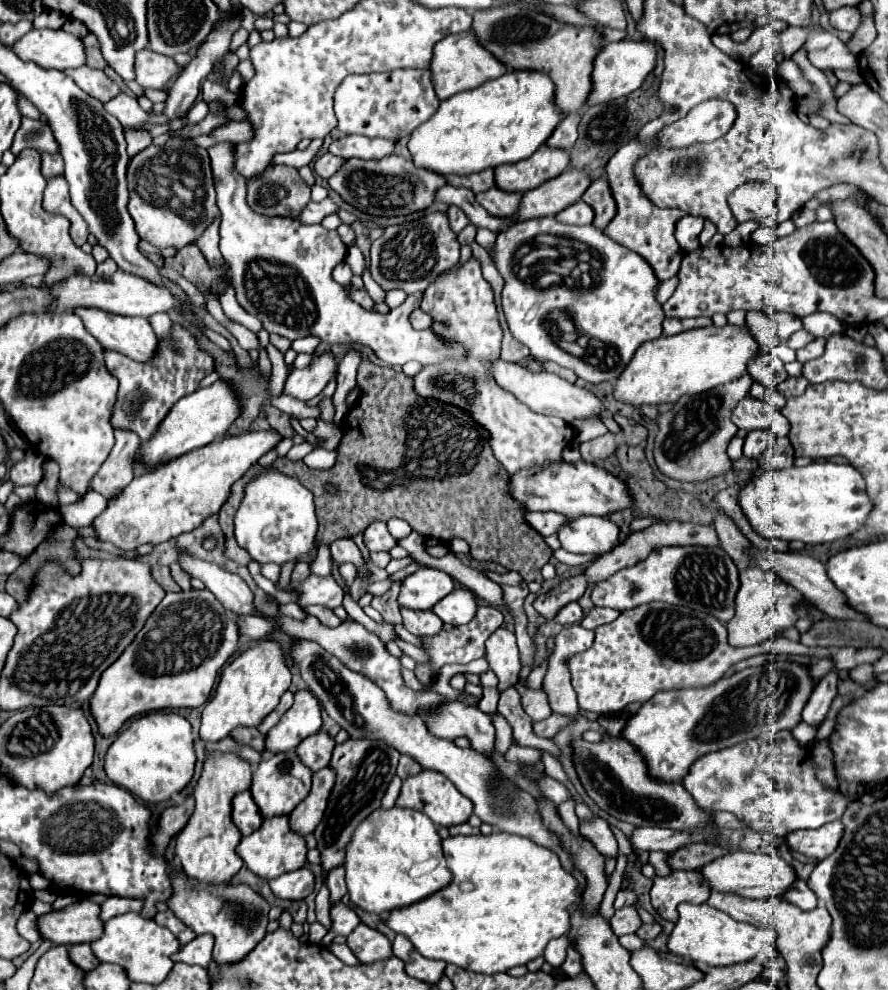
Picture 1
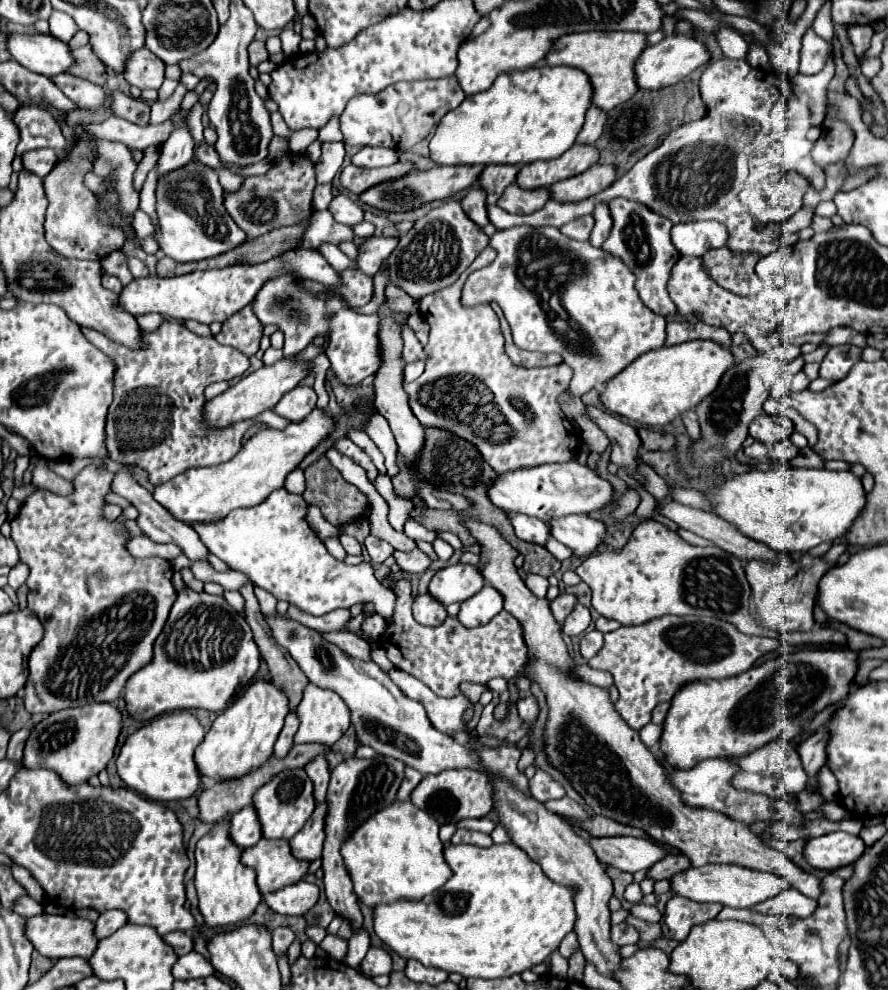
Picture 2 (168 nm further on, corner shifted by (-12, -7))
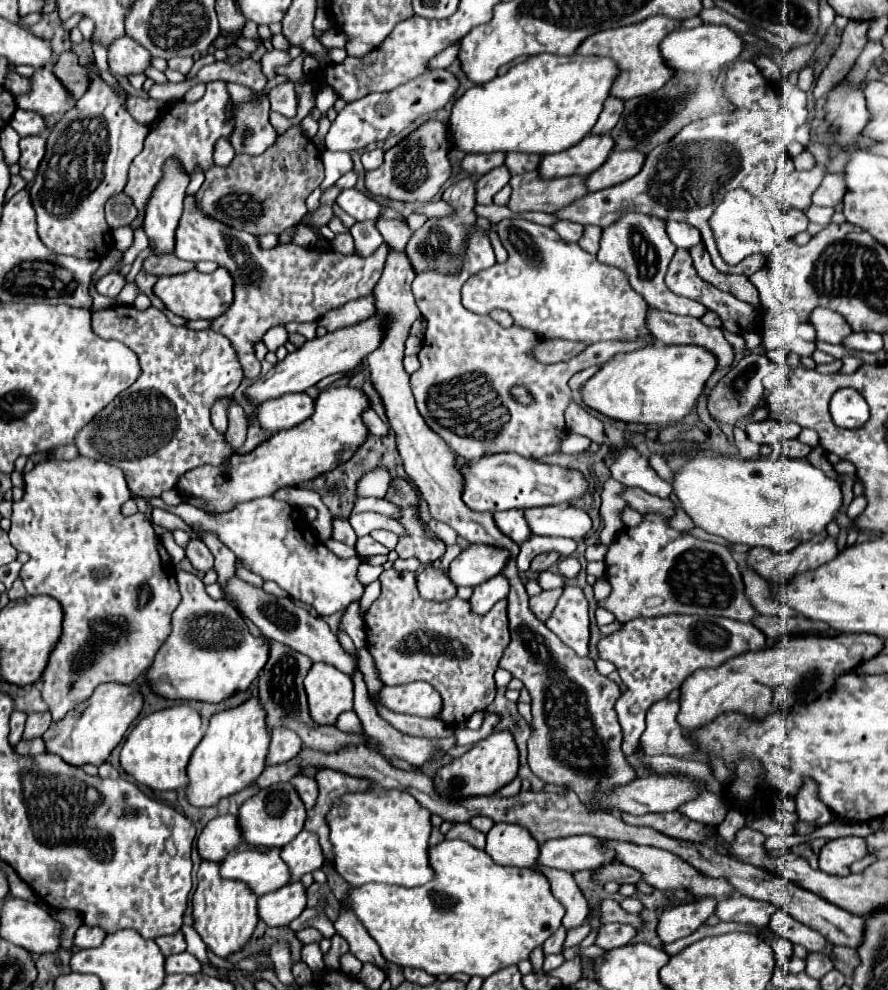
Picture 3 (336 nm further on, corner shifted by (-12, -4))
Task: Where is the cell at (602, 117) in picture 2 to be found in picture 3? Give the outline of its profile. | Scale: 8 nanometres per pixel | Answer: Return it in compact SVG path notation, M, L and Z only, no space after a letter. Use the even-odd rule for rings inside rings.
M607 97L605 105L603 105L603 111L601 111L595 127L591 129L591 133L595 133L595 135L609 133L615 127L615 123L619 121L621 111L623 111L623 101L615 99L615 97Z

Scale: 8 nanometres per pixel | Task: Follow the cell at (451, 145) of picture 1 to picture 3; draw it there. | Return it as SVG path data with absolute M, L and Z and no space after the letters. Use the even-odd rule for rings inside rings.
M535 55L505 75L475 85L453 103L447 123L455 149L463 153L559 153L579 143L595 125L617 67L609 57Z

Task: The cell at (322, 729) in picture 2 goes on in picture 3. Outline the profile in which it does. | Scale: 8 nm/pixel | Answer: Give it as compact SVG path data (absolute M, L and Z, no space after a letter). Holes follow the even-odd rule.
M315 663L305 677L305 691L317 725L335 725L341 713L353 709L353 681L331 665Z

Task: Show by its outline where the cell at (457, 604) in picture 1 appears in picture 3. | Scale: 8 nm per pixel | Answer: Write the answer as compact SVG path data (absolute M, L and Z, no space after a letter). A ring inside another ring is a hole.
M495 575L495 577L491 577L489 581L485 581L485 583L481 583L479 587L473 589L473 595L471 595L471 599L469 599L471 611L477 613L477 615L489 613L491 607L493 607L497 601L501 601L501 599L507 597L507 593L509 593L509 583L507 583L507 579L505 579L503 575Z

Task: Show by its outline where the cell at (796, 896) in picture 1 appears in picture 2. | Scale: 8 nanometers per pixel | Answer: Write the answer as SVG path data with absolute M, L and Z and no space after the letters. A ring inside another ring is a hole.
M793 888L783 890L781 894L755 904L751 910L759 914L769 914L769 916L799 916L807 918L811 912L817 908L817 900L811 900L803 896L801 892L795 892Z

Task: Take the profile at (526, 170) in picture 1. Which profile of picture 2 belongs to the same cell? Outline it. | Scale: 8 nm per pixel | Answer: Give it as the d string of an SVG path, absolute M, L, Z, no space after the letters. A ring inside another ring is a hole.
M573 144L565 154L553 160L543 160L543 162L531 162L525 164L519 170L517 184L521 188L533 190L533 188L549 188L551 184L571 178L575 174L585 172L599 160L599 150L589 144Z

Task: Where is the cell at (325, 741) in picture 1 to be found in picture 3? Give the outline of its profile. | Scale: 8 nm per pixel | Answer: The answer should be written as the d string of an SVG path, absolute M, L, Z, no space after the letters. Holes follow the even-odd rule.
M297 775L291 779L291 783L295 785L299 797L303 799L305 807L311 809L317 801L317 795L319 795L319 787L317 787L317 781L313 777L307 777L307 775Z

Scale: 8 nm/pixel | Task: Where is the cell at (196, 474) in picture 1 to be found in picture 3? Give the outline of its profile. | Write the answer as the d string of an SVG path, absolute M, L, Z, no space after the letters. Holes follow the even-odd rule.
M329 387L315 399L315 413L307 421L273 433L249 453L233 453L223 465L201 465L199 469L191 469L191 473L183 473L177 489L187 503L207 513L221 513L231 511L237 503L273 495L281 487L293 487L305 479L327 473L347 461L367 439L369 431L361 421L365 407L369 407L369 401L363 391L353 387ZM223 469L227 469L227 477L223 477Z

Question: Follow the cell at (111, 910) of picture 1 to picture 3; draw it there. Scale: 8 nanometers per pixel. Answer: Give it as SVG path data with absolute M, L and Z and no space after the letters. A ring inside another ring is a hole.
M81 925L75 933L75 945L79 949L89 949L89 947L97 947L99 943L103 943L105 939L105 929L103 927L89 927L89 925Z

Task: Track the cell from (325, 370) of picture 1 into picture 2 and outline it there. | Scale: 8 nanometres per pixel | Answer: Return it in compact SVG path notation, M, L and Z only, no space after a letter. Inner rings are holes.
M297 386L291 392L287 392L273 408L273 412L277 416L283 416L289 422L301 422L303 418L307 418L311 414L311 410L317 404L317 394L313 392L313 388L307 386Z

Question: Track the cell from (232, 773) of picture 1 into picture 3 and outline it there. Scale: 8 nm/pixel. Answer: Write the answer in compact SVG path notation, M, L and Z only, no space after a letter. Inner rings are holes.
M201 861L197 871L197 889L193 895L193 915L195 915L195 931L201 935L205 945L217 955L227 957L239 951L251 937L259 915L257 915L257 897L243 885L243 881L223 881L219 877L219 865L213 861Z

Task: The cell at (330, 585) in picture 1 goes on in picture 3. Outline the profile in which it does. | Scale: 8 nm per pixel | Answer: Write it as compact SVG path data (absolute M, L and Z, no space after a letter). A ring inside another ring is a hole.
M159 497L149 499L153 507L163 507L179 515L187 525L199 531L215 533L239 559L245 569L259 573L263 581L273 581L289 593L289 597L311 605L321 617L345 611L351 603L359 601L365 587L357 579L361 565L359 557L339 559L331 553L315 535L309 523L301 515L295 515L295 507L275 497L261 497L247 503L239 503L233 511L227 513L205 513L189 503L177 507L165 505Z

